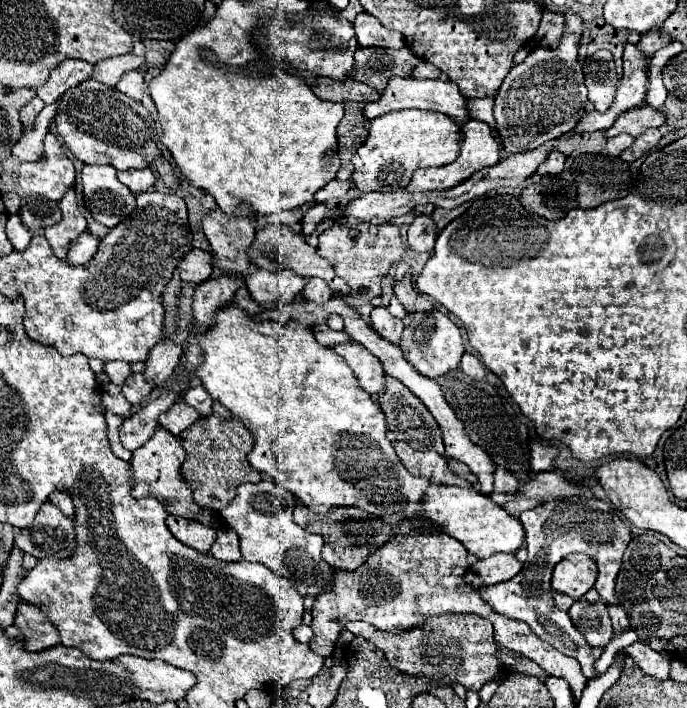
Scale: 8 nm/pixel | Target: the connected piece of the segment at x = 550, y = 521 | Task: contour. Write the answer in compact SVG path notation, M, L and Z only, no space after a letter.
M598 498L552 500L546 502L544 506L522 512L520 522L524 526L528 542L528 560L522 572L498 586L480 588L480 594L496 612L526 622L540 640L552 644L558 652L566 656L574 656L580 662L584 676L592 680L596 678L594 670L596 658L592 656L592 646L586 644L586 638L574 628L570 616L558 610L554 602L550 602L550 598L544 596L550 594L550 578L554 566L570 552L584 552L598 564L600 574L596 580L596 590L600 598L606 600L606 604L620 604L614 586L616 586L616 576L620 572L622 554L630 542L628 522L622 516L618 516L618 512L608 502Z

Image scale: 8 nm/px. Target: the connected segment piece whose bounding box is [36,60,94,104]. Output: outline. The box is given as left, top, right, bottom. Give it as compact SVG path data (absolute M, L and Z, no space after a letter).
M66 60L62 64L58 64L54 68L54 72L50 72L50 78L44 86L40 86L36 90L36 94L46 102L52 104L56 102L70 86L78 86L80 82L84 82L86 78L92 76L92 64L88 62L80 62L80 60Z

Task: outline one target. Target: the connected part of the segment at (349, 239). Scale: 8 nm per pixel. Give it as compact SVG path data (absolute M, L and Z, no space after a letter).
M362 222L356 228L334 224L332 228L320 234L318 254L326 258L334 266L336 274L348 282L354 296L362 300L372 300L380 296L380 280L386 276L390 264L402 260L402 256L406 254L406 246L402 244L400 228L390 222L386 224Z

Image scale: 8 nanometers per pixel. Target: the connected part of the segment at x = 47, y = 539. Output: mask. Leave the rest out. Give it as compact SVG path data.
M44 502L32 526L16 536L16 546L36 558L70 558L76 548L74 518L64 516L52 502Z

